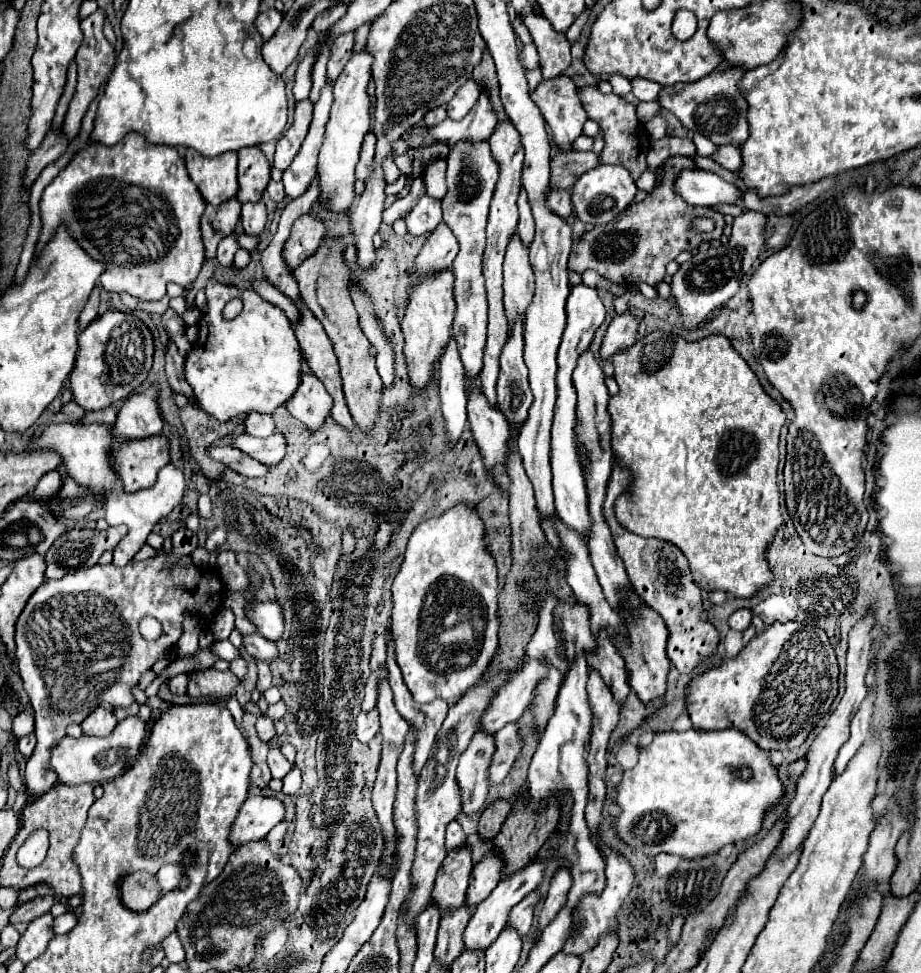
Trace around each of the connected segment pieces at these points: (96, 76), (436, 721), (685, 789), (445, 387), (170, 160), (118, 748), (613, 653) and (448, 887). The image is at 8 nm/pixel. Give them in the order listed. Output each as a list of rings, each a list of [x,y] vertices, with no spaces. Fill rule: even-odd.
[[[97,9],[93,15],[89,15],[89,17],[85,17],[81,21],[81,31],[83,31],[85,37],[83,37],[83,43],[81,43],[77,55],[75,55],[75,63],[79,67],[79,79],[77,79],[75,95],[73,95],[71,103],[69,103],[69,111],[65,115],[65,129],[63,129],[63,131],[67,131],[67,137],[71,137],[71,139],[79,133],[81,119],[85,117],[89,103],[95,99],[99,85],[105,81],[105,77],[111,73],[111,69],[115,65],[113,47],[109,45],[109,41],[103,35],[103,19],[105,19],[105,11],[103,9]]]
[[[385,631],[383,637],[385,637],[385,643],[387,643],[387,669],[389,669],[389,685],[391,685],[391,689],[393,689],[395,707],[397,707],[397,711],[401,713],[401,717],[417,729],[417,749],[415,749],[415,757],[413,757],[413,769],[415,769],[415,773],[419,775],[419,769],[423,769],[423,765],[425,765],[425,761],[427,761],[427,757],[429,757],[429,753],[431,753],[431,749],[433,749],[435,735],[437,735],[437,731],[441,729],[441,725],[443,725],[443,721],[445,721],[445,717],[447,717],[449,705],[447,705],[443,699],[435,699],[435,701],[431,701],[431,703],[427,703],[427,705],[419,705],[419,703],[411,697],[411,691],[407,689],[407,685],[405,685],[405,681],[403,681],[403,677],[401,677],[401,669],[399,669],[397,659],[395,659],[395,645],[393,645],[391,631]]]
[[[739,729],[663,731],[655,733],[649,747],[641,749],[637,765],[623,773],[623,779],[617,785],[617,805],[621,807],[621,813],[615,827],[627,845],[645,855],[673,853],[685,859],[699,859],[715,855],[723,845],[735,845],[755,837],[763,827],[765,813],[779,805],[783,797],[785,785],[779,779],[769,753]]]
[[[453,335],[439,359],[439,391],[441,391],[441,411],[445,417],[445,427],[451,435],[451,445],[455,445],[467,425],[467,411],[465,411],[467,395],[465,395],[463,363]]]
[[[127,133],[127,137],[123,141],[119,141],[117,145],[109,147],[109,145],[103,145],[103,143],[97,143],[97,141],[91,141],[87,139],[85,147],[79,149],[73,159],[59,171],[59,175],[45,187],[43,195],[41,195],[41,203],[39,203],[39,209],[41,209],[41,233],[39,233],[39,241],[35,245],[35,255],[43,249],[43,245],[47,245],[51,241],[51,237],[55,235],[55,231],[63,225],[67,229],[67,233],[79,243],[79,247],[89,255],[89,257],[95,257],[95,261],[103,263],[105,267],[105,273],[101,275],[101,287],[105,291],[111,291],[111,293],[129,293],[141,301],[159,301],[163,295],[165,295],[165,287],[167,283],[177,283],[181,285],[183,289],[187,289],[195,277],[199,275],[201,271],[201,265],[205,261],[205,249],[203,249],[203,243],[201,243],[201,233],[199,233],[199,217],[205,209],[205,201],[199,193],[199,189],[195,187],[195,183],[191,181],[191,177],[187,175],[187,169],[185,169],[185,161],[183,157],[177,153],[175,147],[163,147],[163,145],[153,145],[153,143],[147,143],[147,139],[141,135],[141,133]]]
[[[127,717],[117,723],[111,735],[107,737],[65,737],[51,753],[51,769],[57,773],[59,781],[65,785],[81,785],[81,783],[105,783],[125,773],[125,769],[135,763],[139,757],[145,739],[149,735],[149,727],[141,717]]]
[[[609,635],[601,637],[597,643],[597,653],[591,657],[591,667],[599,671],[599,675],[605,679],[607,687],[613,693],[613,699],[623,707],[627,701],[631,687],[629,687],[629,673],[625,667],[625,659],[617,651],[615,643],[609,639]]]
[[[467,843],[447,853],[433,887],[433,899],[441,909],[459,907],[465,901],[471,871],[473,871],[473,857],[471,847]]]

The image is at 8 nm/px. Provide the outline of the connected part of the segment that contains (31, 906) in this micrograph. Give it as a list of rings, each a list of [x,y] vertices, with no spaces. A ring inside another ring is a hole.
[[[47,895],[47,897],[37,897],[33,901],[27,901],[19,907],[15,907],[9,915],[9,925],[15,925],[15,923],[29,923],[31,919],[35,919],[37,915],[41,915],[43,911],[49,911],[51,905],[55,903],[55,897]]]

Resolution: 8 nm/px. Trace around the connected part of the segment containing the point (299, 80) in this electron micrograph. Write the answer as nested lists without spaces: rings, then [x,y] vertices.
[[[315,47],[309,49],[307,57],[301,61],[301,65],[297,67],[297,73],[295,73],[295,87],[293,87],[293,95],[297,101],[303,101],[309,97],[309,91],[311,91],[311,79],[309,79],[309,69],[311,69],[311,61],[313,61],[313,55],[315,55]]]

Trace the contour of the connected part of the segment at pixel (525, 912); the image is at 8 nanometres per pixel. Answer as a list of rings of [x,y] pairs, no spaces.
[[[531,891],[527,897],[523,897],[509,913],[509,925],[513,925],[519,935],[527,935],[531,925],[533,925],[533,911],[535,905],[541,901],[541,893],[539,891]]]

